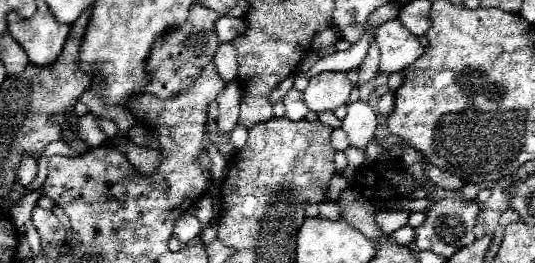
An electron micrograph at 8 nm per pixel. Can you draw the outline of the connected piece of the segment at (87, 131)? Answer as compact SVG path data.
M87 113L87 115L79 117L77 133L79 133L79 137L85 139L91 147L97 147L97 145L101 145L101 143L107 139L107 135L99 129L99 125L97 125L97 117L95 117L93 113Z

